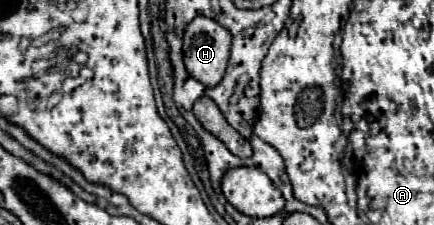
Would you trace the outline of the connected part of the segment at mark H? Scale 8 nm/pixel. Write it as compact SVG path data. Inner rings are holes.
M197 16L183 34L183 54L187 72L205 84L217 86L225 74L231 52L231 34L213 18Z

